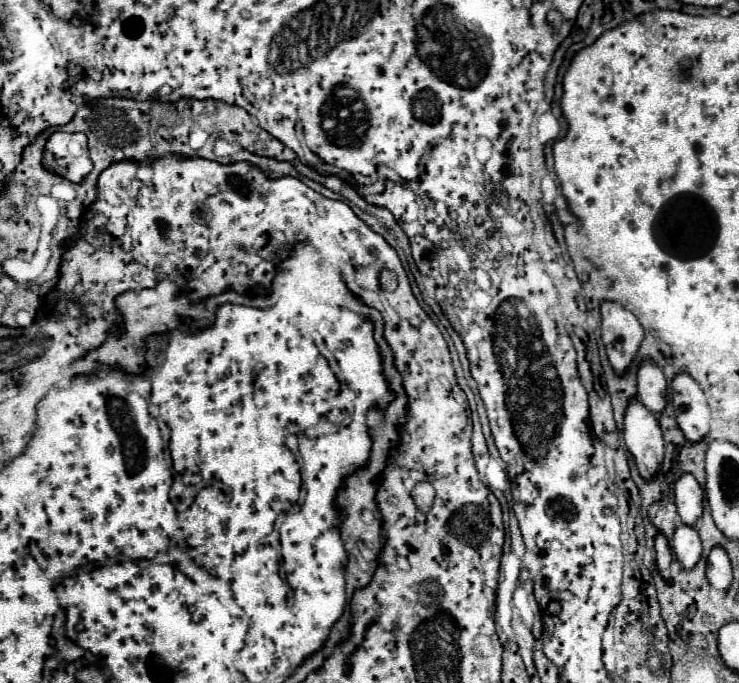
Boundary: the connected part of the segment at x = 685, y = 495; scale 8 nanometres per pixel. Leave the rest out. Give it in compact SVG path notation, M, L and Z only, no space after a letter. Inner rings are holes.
M683 475L675 483L675 505L683 525L693 527L703 513L703 491L693 475Z

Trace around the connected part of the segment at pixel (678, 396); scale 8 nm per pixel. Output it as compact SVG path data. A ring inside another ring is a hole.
M681 373L671 383L671 403L679 429L689 441L701 441L711 429L711 411L697 381Z

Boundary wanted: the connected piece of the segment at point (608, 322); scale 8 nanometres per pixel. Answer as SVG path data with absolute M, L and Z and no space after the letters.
M605 301L601 305L601 315L603 315L601 339L605 343L607 359L613 367L613 371L619 377L623 377L627 373L627 367L635 359L645 333L641 329L637 317L633 317L633 313L621 309L621 305L617 305L617 303Z

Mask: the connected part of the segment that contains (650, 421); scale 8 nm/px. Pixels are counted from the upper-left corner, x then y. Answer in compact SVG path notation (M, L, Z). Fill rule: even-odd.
M631 401L625 411L625 429L623 439L629 453L635 459L637 471L643 479L651 481L663 463L663 433L655 413L649 413L639 401Z

